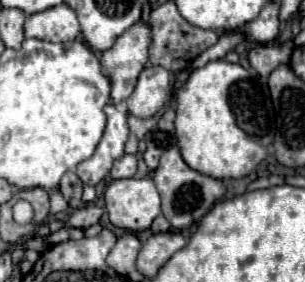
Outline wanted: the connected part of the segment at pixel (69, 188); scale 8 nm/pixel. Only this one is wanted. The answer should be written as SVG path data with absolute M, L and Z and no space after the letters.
M67 171L67 173L61 177L59 191L63 193L63 197L67 199L67 203L69 203L71 209L79 209L79 207L83 205L83 199L81 199L83 183L81 183L81 179L75 175L75 171Z

